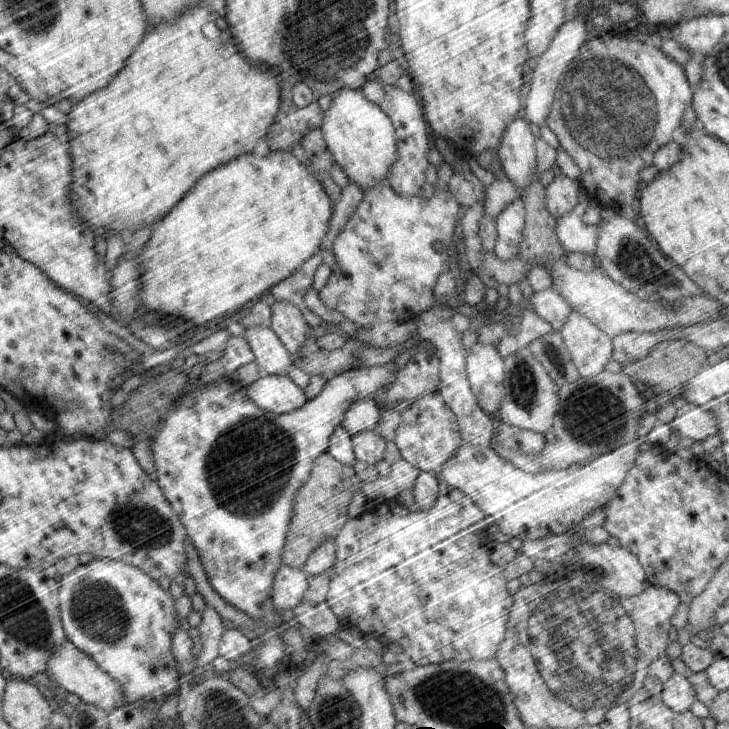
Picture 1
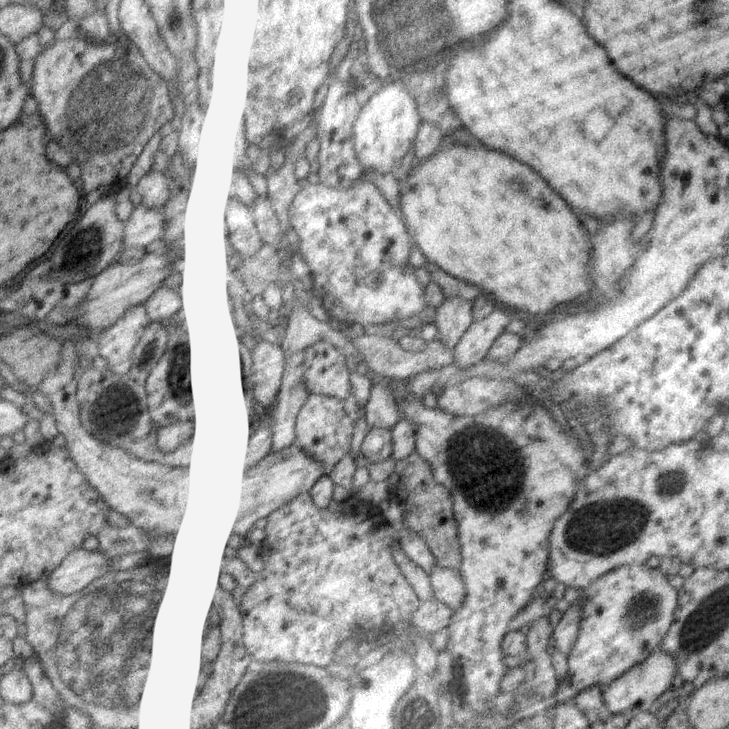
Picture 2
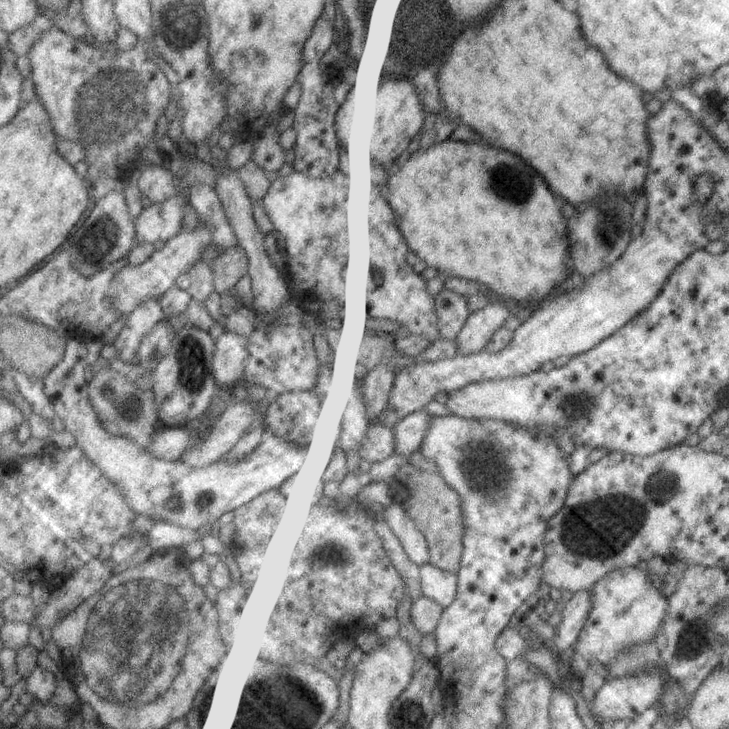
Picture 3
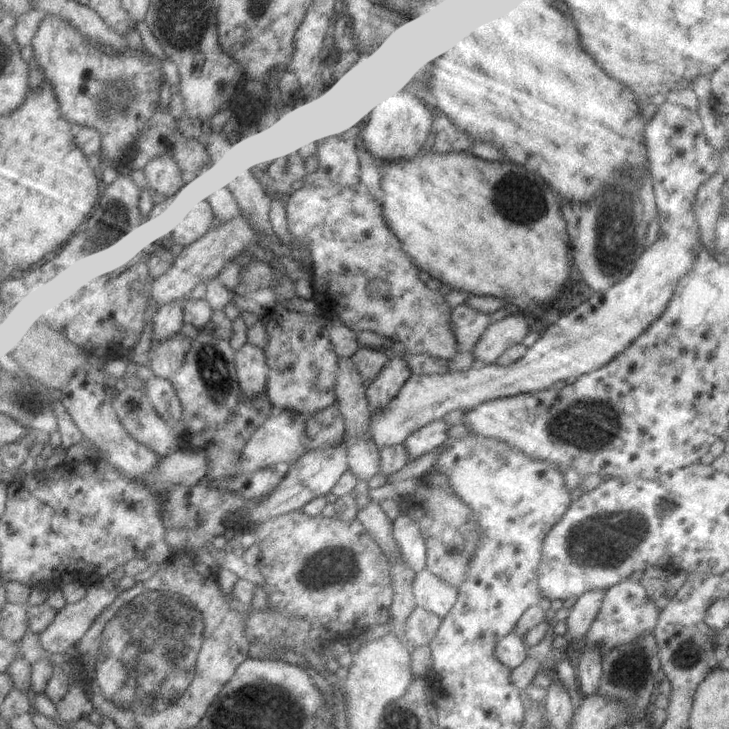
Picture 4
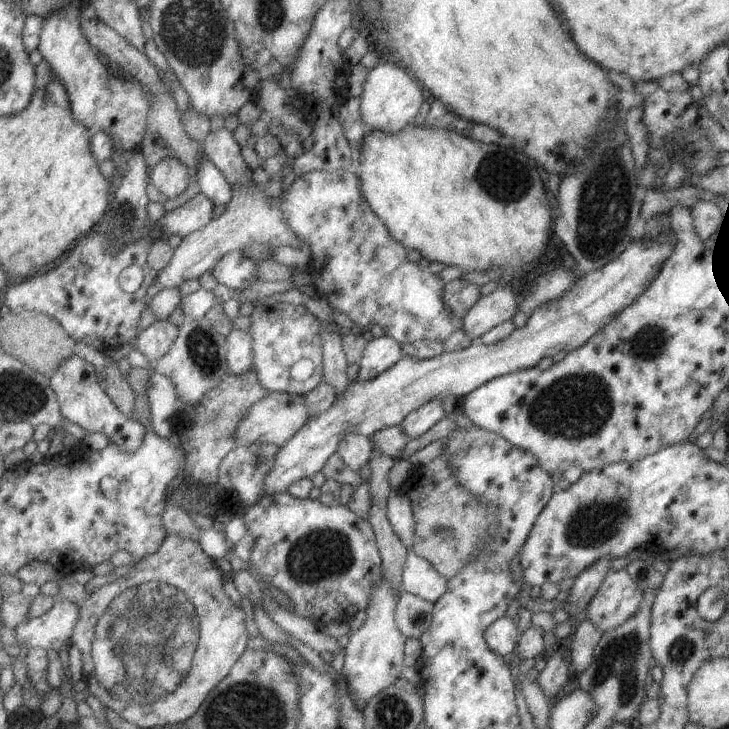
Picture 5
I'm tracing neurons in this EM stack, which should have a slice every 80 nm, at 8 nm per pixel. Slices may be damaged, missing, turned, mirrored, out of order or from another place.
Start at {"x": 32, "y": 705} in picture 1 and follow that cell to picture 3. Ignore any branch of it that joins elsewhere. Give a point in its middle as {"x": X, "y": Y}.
{"x": 715, "y": 706}

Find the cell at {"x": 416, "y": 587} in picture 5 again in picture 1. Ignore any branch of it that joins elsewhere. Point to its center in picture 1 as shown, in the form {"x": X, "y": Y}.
{"x": 289, "y": 587}

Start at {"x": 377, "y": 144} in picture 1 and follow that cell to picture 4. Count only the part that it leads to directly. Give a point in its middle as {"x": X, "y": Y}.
{"x": 399, "y": 126}

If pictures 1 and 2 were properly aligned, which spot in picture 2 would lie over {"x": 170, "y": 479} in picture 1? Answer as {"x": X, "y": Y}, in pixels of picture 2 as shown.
{"x": 572, "y": 481}

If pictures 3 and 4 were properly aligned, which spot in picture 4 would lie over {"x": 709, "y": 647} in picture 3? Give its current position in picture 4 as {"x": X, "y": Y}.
{"x": 706, "y": 654}

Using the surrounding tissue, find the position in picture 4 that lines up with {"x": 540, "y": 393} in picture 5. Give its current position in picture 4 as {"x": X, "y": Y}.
{"x": 554, "y": 412}

